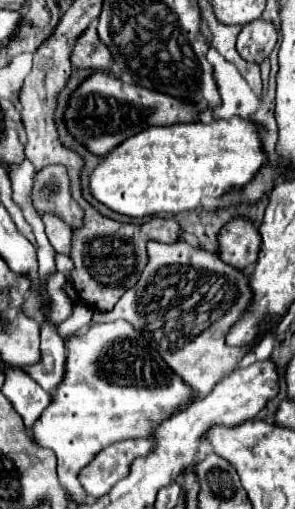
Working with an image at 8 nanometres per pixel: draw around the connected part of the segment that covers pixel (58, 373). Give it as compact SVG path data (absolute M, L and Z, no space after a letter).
M42 322L42 360L36 368L24 368L44 390L54 392L64 380L66 366L66 348L64 340L56 334L56 326Z

